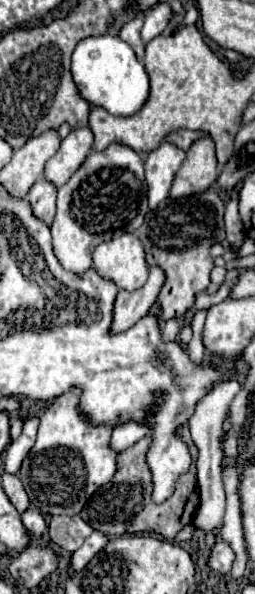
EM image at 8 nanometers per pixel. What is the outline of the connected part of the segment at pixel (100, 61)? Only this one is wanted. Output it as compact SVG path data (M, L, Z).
M90 36L78 42L72 54L72 78L80 96L114 116L136 114L148 98L148 74L132 48L118 36Z

